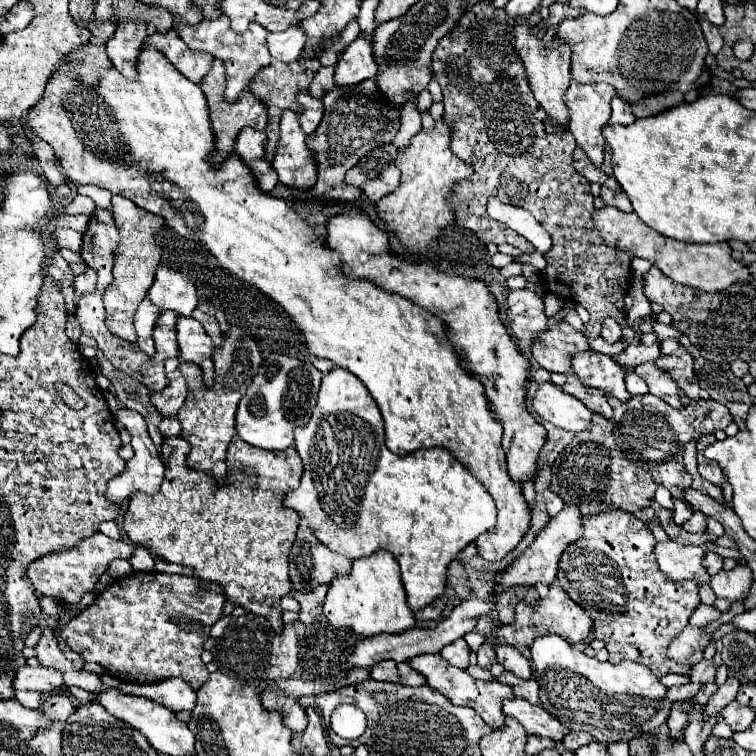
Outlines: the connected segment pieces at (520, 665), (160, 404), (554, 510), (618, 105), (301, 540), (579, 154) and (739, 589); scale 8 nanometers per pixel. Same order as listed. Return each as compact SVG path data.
M496 644L496 658L498 658L498 662L500 662L506 670L514 672L516 676L520 676L520 678L524 678L524 680L532 678L528 658L524 658L514 646L510 646L510 644Z
M168 358L164 364L168 378L166 390L150 392L150 402L160 412L160 416L176 416L178 408L186 400L186 380L182 378L178 366L180 366L180 358Z
M546 490L544 492L544 500L546 500L546 506L548 506L548 514L550 516L556 516L562 508L564 508L564 502L558 494L554 494L552 490Z
M614 96L612 98L612 116L608 120L608 124L622 124L622 126L628 126L634 122L634 114L630 110L630 104L624 102L622 98Z
M298 530L290 554L290 578L296 590L310 592L322 584L330 586L334 578L350 574L350 566L348 558L322 546L310 530Z
M576 148L576 150L574 150L574 168L576 168L576 172L582 174L588 182L598 182L600 186L606 186L606 188L610 188L610 190L614 190L614 192L620 192L620 186L618 186L616 178L606 176L600 168L596 168L596 166L586 158L586 154L584 154L582 148Z
M736 566L734 570L722 570L710 580L710 588L716 598L726 598L728 602L744 600L752 586L752 572L746 566Z

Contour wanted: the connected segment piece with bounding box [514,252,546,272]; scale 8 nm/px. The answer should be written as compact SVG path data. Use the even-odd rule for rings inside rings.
M538 252L524 254L521 257L515 257L514 261L518 263L529 263L540 272L546 267L546 260L544 256Z

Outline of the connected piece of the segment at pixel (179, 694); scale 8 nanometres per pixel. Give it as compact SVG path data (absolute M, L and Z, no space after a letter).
M168 678L168 680L162 680L162 682L154 682L154 684L126 682L126 684L120 686L120 690L126 692L126 694L146 696L146 698L166 706L172 712L192 710L194 704L196 704L196 692L182 678Z

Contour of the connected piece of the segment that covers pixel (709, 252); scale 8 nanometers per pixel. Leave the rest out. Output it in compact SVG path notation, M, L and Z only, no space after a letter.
M604 206L594 212L594 224L600 236L614 248L628 252L638 258L646 258L652 266L662 270L672 282L702 290L702 292L722 292L734 282L750 282L750 272L744 264L734 262L732 250L726 242L720 244L686 244L672 238L658 236L650 230L634 212L626 214L614 206Z

